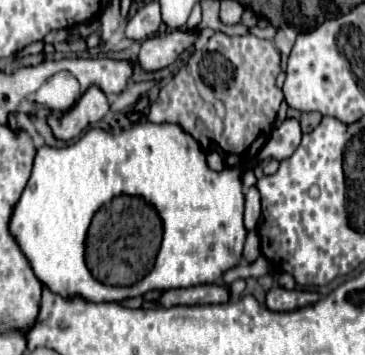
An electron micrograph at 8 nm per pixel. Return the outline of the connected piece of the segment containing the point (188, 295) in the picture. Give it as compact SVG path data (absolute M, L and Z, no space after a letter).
M206 284L206 286L190 286L178 290L166 290L158 298L160 306L176 306L176 304L220 304L228 302L230 294L224 284Z

